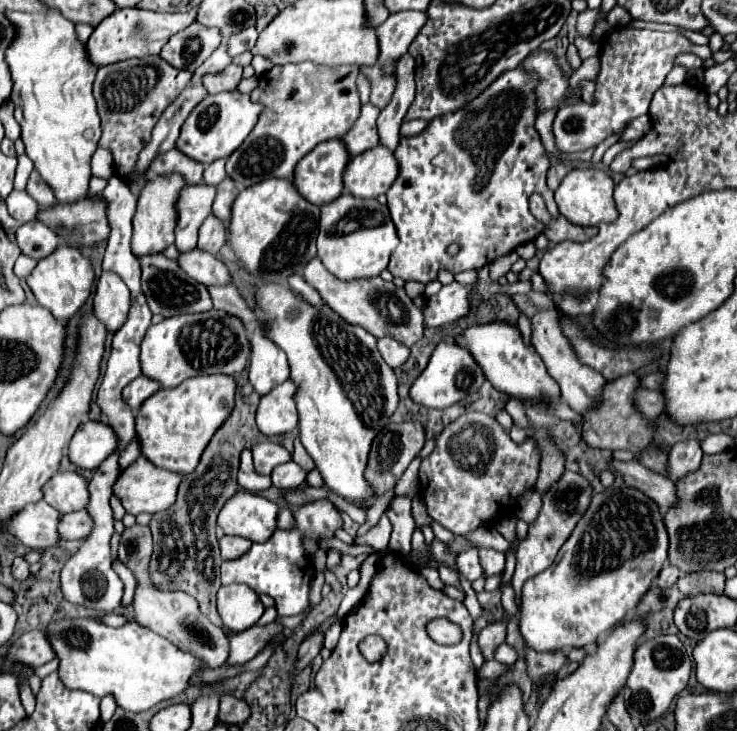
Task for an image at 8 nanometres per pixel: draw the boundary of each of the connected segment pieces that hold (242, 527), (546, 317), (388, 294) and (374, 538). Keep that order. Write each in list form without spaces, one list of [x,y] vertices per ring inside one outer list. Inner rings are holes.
[[[237,491],[219,511],[217,525],[225,535],[237,535],[251,541],[267,541],[277,529],[279,505],[263,495]]]
[[[531,291],[527,295],[513,295],[513,301],[517,303],[517,307],[531,319],[533,323],[533,335],[531,335],[531,343],[533,347],[537,349],[537,353],[541,355],[549,375],[559,383],[561,387],[561,399],[581,415],[581,411],[589,411],[589,407],[593,407],[593,399],[597,399],[597,391],[601,391],[601,387],[605,387],[605,379],[579,363],[573,347],[569,345],[569,341],[565,339],[563,331],[559,329],[559,323],[557,323],[557,317],[559,317],[559,311],[553,303],[553,299],[545,293],[537,293],[537,291]]]
[[[317,257],[307,263],[303,275],[305,275],[307,283],[313,285],[321,293],[323,301],[333,311],[337,311],[341,315],[341,319],[345,319],[347,323],[355,323],[359,327],[365,327],[365,331],[369,331],[375,337],[393,337],[393,339],[405,343],[407,347],[411,347],[413,343],[417,343],[417,339],[421,339],[423,313],[411,301],[411,297],[405,293],[405,289],[399,289],[393,283],[383,281],[381,277],[341,281],[335,275],[331,275]]]
[[[383,515],[383,517],[379,519],[379,523],[377,523],[373,529],[369,529],[365,535],[359,535],[359,537],[355,539],[355,543],[367,543],[367,545],[375,547],[377,551],[381,551],[381,549],[387,547],[389,535],[391,535],[391,523],[389,523],[389,519]]]

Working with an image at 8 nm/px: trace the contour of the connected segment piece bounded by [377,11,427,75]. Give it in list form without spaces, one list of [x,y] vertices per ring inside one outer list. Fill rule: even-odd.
[[[399,11],[389,15],[389,19],[377,27],[379,41],[377,63],[383,75],[393,75],[397,59],[407,53],[413,37],[419,33],[425,21],[427,21],[425,11]]]

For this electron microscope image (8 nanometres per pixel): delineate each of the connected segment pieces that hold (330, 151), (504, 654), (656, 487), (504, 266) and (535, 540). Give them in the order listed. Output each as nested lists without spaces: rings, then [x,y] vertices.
[[[341,139],[319,143],[297,163],[293,187],[313,205],[325,205],[343,193],[343,169],[349,153]]]
[[[499,645],[499,649],[495,651],[495,659],[505,665],[515,665],[519,661],[519,653],[511,645]]]
[[[613,459],[613,467],[623,475],[625,483],[629,487],[641,489],[659,507],[671,509],[671,507],[675,507],[679,503],[677,501],[677,487],[675,487],[675,483],[669,481],[669,479],[663,479],[659,473],[653,473],[651,469],[643,467],[635,459],[631,459],[627,463],[621,463],[621,461]]]
[[[511,251],[509,255],[505,255],[505,257],[497,259],[497,261],[493,261],[493,263],[491,263],[491,267],[489,267],[489,277],[491,277],[491,281],[495,283],[501,275],[505,275],[517,259],[519,259],[519,253]]]
[[[565,471],[561,475],[561,479],[557,483],[553,483],[553,487],[549,487],[549,491],[545,491],[545,495],[541,497],[543,507],[541,507],[537,519],[529,525],[527,537],[517,543],[517,553],[515,553],[517,555],[517,567],[515,567],[515,573],[513,573],[513,579],[511,579],[513,589],[517,593],[517,603],[519,603],[523,583],[529,577],[545,571],[555,561],[555,555],[557,555],[559,547],[569,539],[575,525],[579,523],[579,519],[589,509],[591,497],[593,497],[591,483],[583,475],[573,473],[573,471]]]

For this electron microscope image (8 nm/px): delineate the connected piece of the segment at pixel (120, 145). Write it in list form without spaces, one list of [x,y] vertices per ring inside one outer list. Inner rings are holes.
[[[159,55],[125,59],[119,63],[105,65],[97,71],[93,83],[93,95],[101,117],[101,139],[99,147],[109,147],[115,157],[115,171],[121,179],[133,181],[133,167],[139,151],[151,137],[153,125],[159,121],[165,107],[189,85],[191,73],[181,71],[165,63]]]

